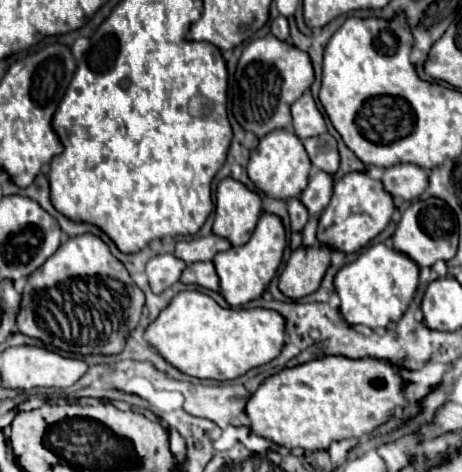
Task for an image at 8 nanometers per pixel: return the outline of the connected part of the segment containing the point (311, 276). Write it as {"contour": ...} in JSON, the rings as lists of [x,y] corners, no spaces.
{"contour":[[[314,244],[310,248],[300,246],[292,252],[286,268],[280,274],[280,290],[290,300],[300,300],[302,296],[318,290],[326,268],[330,266],[330,246]]]}

